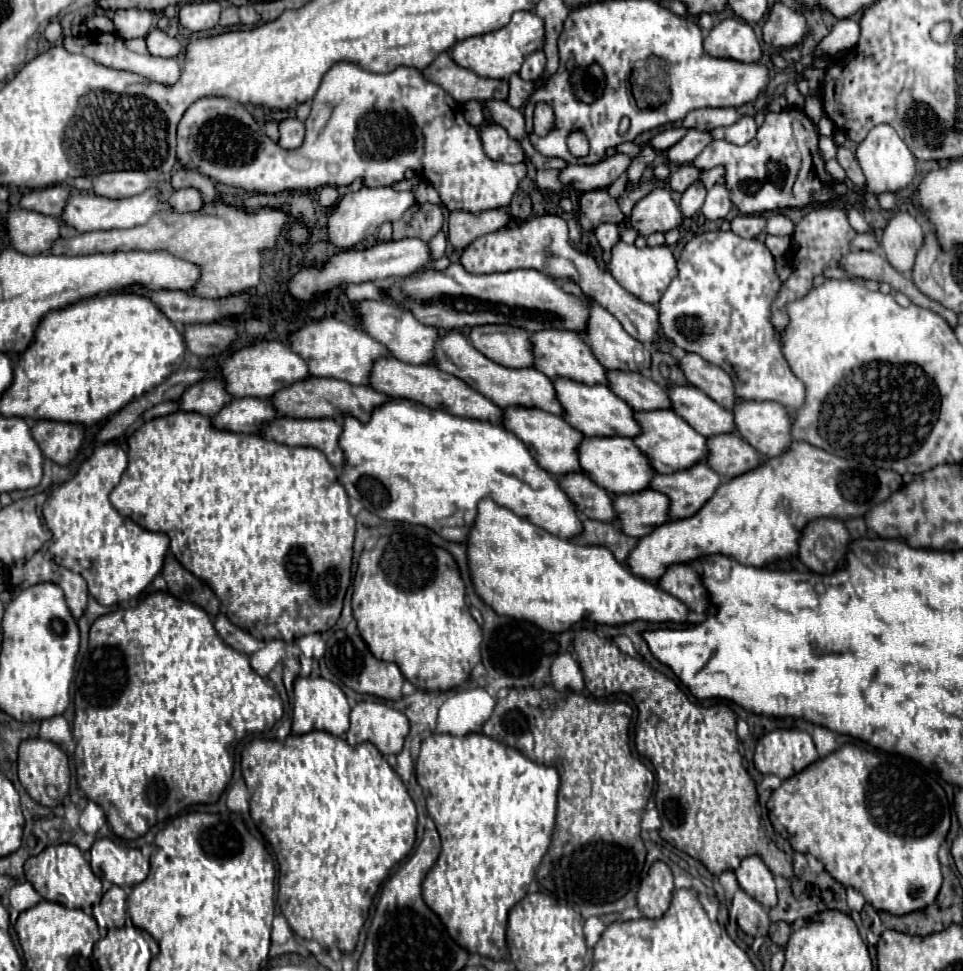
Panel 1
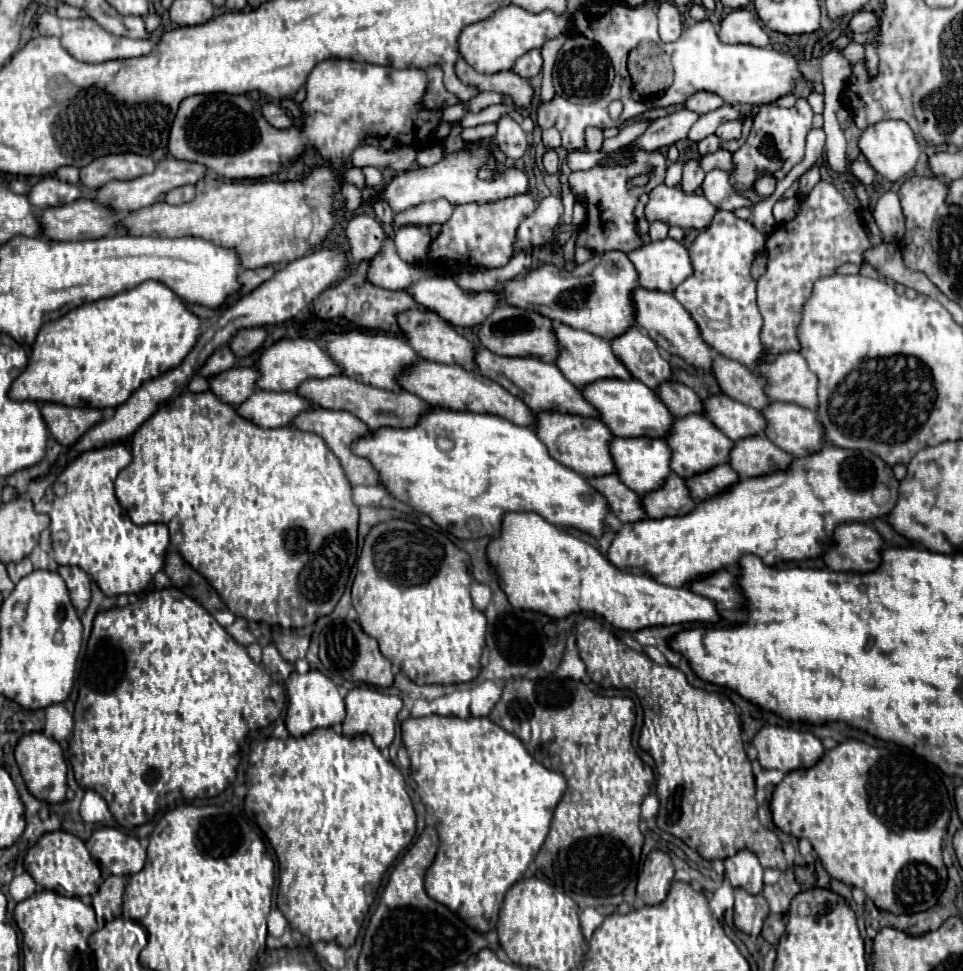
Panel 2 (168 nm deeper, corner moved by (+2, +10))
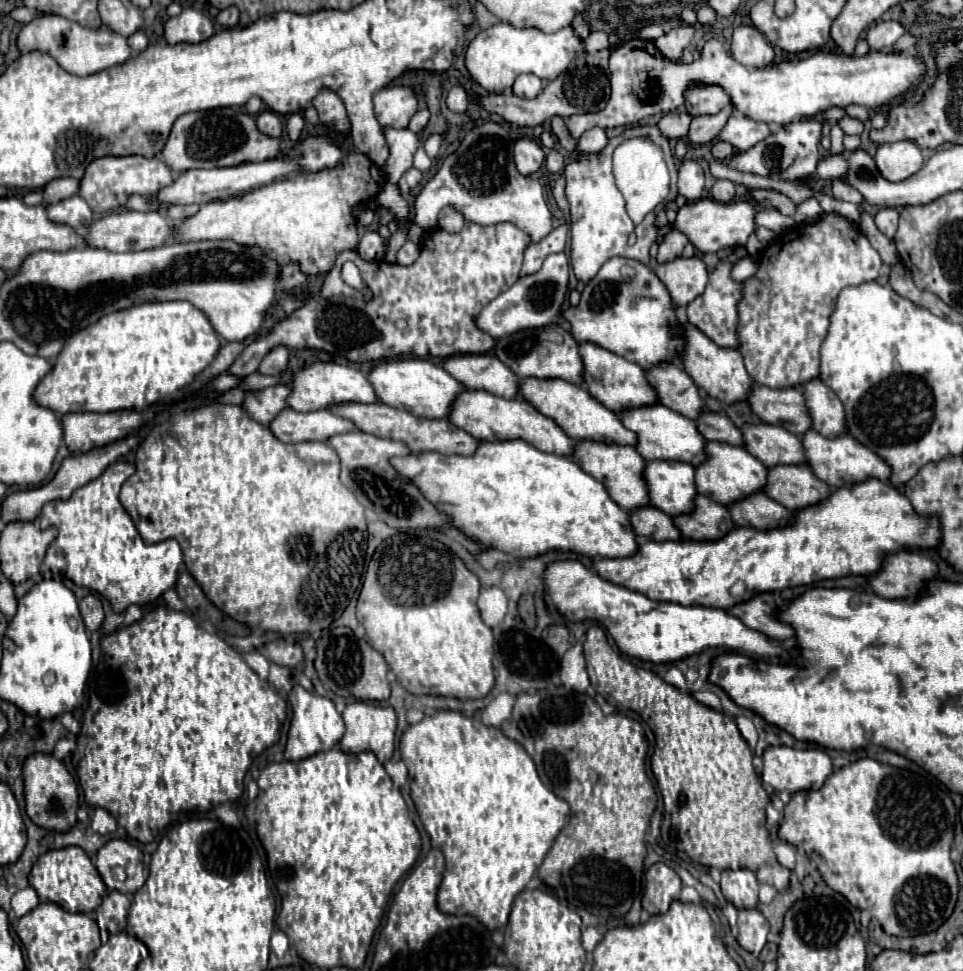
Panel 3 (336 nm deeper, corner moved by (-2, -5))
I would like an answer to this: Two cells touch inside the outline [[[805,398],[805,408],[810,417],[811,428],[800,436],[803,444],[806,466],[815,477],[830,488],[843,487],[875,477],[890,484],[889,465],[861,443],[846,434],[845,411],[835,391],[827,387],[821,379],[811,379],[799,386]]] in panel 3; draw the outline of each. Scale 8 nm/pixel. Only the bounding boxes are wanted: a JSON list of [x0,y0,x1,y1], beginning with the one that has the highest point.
[[799,378,846,437],[800,428,892,488]]

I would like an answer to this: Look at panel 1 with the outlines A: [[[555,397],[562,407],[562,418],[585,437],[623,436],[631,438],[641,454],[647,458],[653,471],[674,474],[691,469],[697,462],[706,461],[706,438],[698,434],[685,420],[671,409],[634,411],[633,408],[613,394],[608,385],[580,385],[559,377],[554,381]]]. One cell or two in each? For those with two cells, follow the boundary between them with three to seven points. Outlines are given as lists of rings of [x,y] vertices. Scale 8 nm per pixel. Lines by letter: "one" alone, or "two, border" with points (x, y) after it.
A: two, border (634, 411), (633, 417), (640, 428), (631, 438)

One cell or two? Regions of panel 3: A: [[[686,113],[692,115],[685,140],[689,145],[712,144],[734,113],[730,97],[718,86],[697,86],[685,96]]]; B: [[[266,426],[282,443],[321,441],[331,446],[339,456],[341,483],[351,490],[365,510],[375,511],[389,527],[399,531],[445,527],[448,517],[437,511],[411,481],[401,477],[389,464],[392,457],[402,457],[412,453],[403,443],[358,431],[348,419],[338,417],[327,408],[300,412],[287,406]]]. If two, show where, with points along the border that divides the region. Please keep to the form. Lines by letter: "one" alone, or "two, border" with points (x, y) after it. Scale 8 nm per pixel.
A: two, border (730, 104), (717, 114), (703, 114), (692, 117)
B: two, border (356, 428), (333, 434), (326, 441)

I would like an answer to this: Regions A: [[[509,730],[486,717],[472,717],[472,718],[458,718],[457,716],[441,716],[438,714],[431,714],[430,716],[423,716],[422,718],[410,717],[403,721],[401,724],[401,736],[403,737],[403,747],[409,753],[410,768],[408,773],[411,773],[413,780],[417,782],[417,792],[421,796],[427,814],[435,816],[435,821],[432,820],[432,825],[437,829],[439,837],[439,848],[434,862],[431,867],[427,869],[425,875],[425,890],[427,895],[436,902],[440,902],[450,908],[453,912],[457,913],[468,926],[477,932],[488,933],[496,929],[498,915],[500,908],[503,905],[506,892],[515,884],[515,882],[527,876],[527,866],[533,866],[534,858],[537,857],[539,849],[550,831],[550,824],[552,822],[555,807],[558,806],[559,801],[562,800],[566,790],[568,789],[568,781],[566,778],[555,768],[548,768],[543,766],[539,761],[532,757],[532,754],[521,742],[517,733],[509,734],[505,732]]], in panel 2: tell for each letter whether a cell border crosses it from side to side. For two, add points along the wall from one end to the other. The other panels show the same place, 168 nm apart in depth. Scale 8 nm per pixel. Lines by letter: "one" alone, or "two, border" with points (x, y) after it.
A: one

